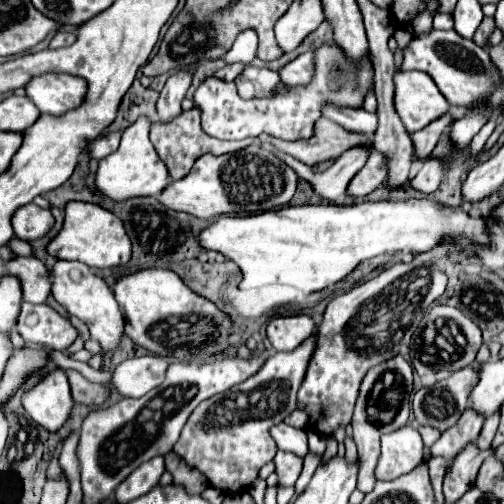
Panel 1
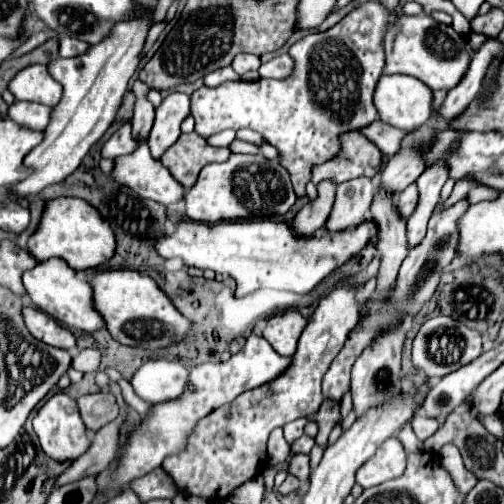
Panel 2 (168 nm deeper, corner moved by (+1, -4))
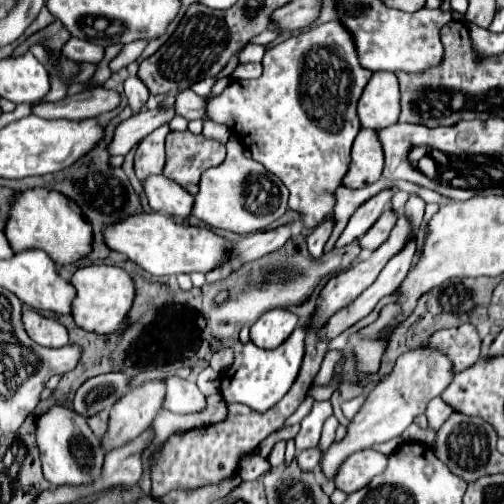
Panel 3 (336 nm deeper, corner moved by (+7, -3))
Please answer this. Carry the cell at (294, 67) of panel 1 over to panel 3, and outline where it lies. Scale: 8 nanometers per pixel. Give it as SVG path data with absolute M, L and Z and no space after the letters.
M247 63L247 65L237 65L235 71L231 73L233 79L257 79L263 73L261 63Z

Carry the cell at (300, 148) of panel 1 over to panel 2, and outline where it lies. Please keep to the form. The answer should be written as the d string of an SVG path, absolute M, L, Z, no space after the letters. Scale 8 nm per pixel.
M347 132L341 136L341 152L337 158L313 168L313 182L331 180L335 184L351 178L373 178L383 164L383 154L361 132Z

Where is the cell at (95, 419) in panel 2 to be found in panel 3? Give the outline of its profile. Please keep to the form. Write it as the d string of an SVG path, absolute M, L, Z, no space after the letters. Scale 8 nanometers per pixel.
M101 411L101 413L97 413L97 415L93 415L93 417L89 417L87 419L87 425L91 427L91 431L97 435L97 437L103 437L103 433L105 433L105 427L107 427L107 411Z

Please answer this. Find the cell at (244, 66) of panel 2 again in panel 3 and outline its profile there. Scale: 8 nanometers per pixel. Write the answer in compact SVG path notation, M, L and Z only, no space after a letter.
M247 45L237 53L237 57L239 57L239 63L261 61L263 59L263 45Z

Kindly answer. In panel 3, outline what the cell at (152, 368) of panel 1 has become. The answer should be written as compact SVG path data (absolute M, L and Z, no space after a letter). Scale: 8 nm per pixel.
M171 375L163 381L167 387L163 407L171 413L191 413L201 411L205 407L205 397L201 395L193 379L181 379L177 375Z

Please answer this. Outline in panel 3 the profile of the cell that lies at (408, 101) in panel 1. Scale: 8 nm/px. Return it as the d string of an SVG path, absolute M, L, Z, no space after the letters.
M389 71L373 73L359 99L357 113L361 125L367 129L381 129L397 123L401 113L401 89L397 75Z

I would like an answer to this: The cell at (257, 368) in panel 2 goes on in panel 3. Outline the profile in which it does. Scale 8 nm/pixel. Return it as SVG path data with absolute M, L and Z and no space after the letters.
M297 327L293 335L277 349L261 349L253 341L247 341L239 353L235 353L235 363L221 375L221 395L227 403L245 403L255 411L267 411L273 407L293 385L297 371L301 367L305 331Z

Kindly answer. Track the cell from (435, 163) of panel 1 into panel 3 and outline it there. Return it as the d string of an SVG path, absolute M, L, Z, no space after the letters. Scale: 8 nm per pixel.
M391 207L385 209L381 213L381 217L375 221L375 225L361 237L361 241L359 241L361 247L365 247L365 249L377 249L389 237L391 229L397 223L397 217L399 217L399 211L395 211Z

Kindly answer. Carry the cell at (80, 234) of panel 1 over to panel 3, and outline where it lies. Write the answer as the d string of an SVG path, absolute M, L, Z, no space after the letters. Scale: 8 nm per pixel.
M27 189L15 197L11 217L5 227L5 235L15 253L41 249L57 265L77 263L93 251L93 227L81 215L77 203L49 189Z

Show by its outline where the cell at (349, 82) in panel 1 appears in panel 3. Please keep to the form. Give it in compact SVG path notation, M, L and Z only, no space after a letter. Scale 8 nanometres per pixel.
M329 21L271 47L263 57L263 75L255 81L231 81L223 93L207 99L205 117L227 125L251 151L251 157L285 183L291 193L289 207L303 213L305 227L315 227L333 213L333 191L341 185L345 169L349 167L353 139L361 129L357 101L371 75L373 73L359 63L353 33L341 21Z

